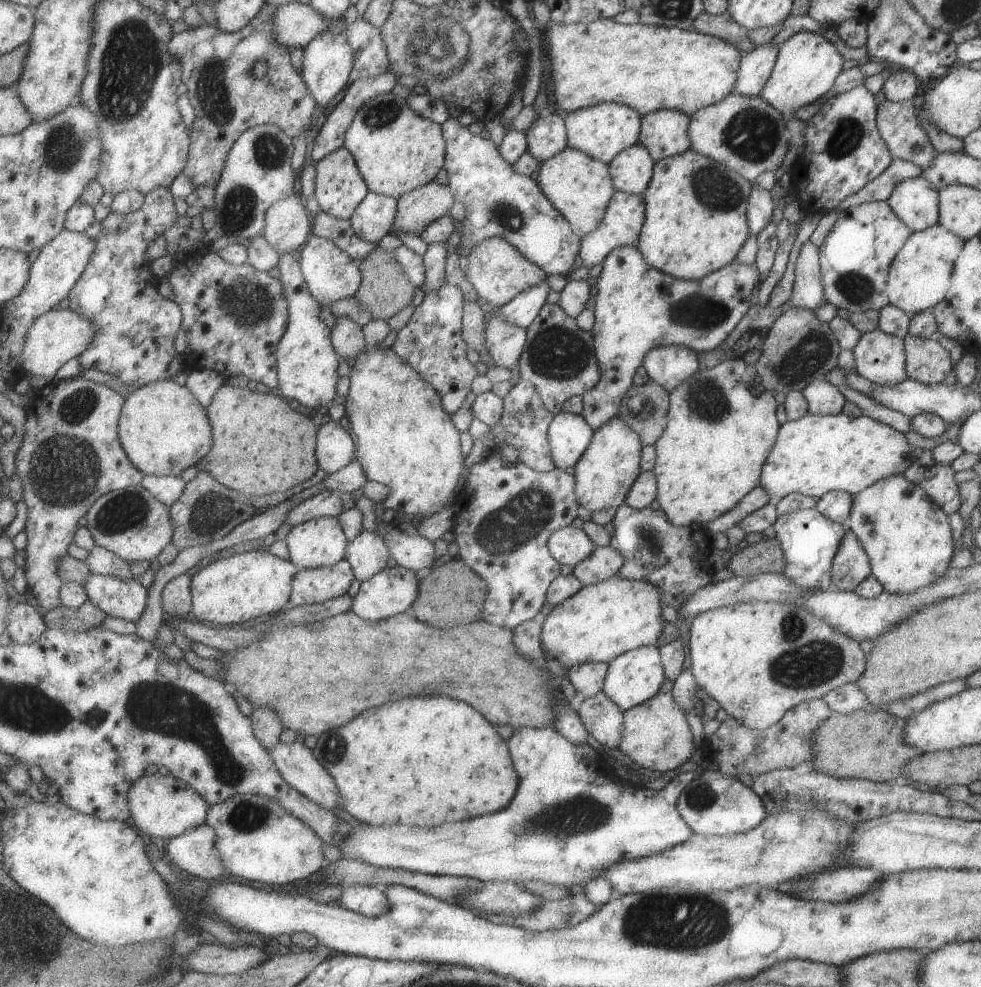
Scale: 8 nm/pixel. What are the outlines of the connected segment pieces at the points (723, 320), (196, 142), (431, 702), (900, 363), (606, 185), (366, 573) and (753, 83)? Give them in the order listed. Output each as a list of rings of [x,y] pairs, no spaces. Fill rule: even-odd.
[[[636,246],[616,248],[602,260],[602,269],[596,278],[594,313],[592,329],[593,340],[596,340],[596,357],[600,378],[595,387],[584,395],[583,416],[589,426],[595,430],[618,414],[620,404],[632,386],[637,370],[644,364],[646,353],[652,348],[667,345],[681,345],[696,353],[705,352],[721,345],[734,326],[749,308],[749,291],[763,279],[753,265],[740,265],[735,260],[719,270],[707,274],[698,281],[686,281],[666,275],[644,260]]]
[[[267,3],[243,30],[226,33],[213,23],[205,23],[198,27],[189,27],[183,32],[176,33],[172,38],[172,53],[180,60],[184,68],[183,83],[187,86],[187,97],[195,110],[193,128],[190,132],[191,149],[187,168],[184,170],[197,186],[213,185],[221,180],[222,172],[230,155],[230,150],[241,134],[257,125],[277,125],[291,136],[298,137],[306,132],[308,124],[316,111],[317,102],[305,82],[302,69],[295,68],[291,60],[291,50],[281,44],[276,37],[273,16],[278,6]],[[255,62],[266,62],[269,66],[267,75],[257,78],[253,74]]]
[[[415,696],[405,698],[393,704],[385,704],[381,708],[371,708],[369,712],[357,716],[351,724],[328,730],[317,737],[316,745],[313,748],[314,755],[320,760],[325,768],[336,778],[340,793],[342,794],[342,806],[346,812],[357,820],[378,827],[392,827],[393,825],[409,825],[410,827],[438,827],[447,822],[457,820],[471,820],[477,816],[490,815],[508,806],[513,797],[517,794],[520,776],[513,766],[512,754],[509,752],[509,744],[503,740],[501,734],[497,734],[497,728],[473,706],[461,700],[445,698],[445,696]]]
[[[873,329],[863,333],[852,348],[855,372],[878,385],[896,385],[906,379],[905,351],[902,338]]]
[[[567,147],[542,163],[537,177],[541,188],[557,210],[567,218],[573,232],[582,240],[600,224],[609,199],[615,194],[608,164],[595,160],[586,152]]]
[[[363,531],[348,544],[346,559],[352,564],[356,578],[361,582],[384,571],[392,554],[386,540],[373,531]]]
[[[771,41],[754,47],[740,58],[734,92],[757,97],[776,61],[778,46]]]

